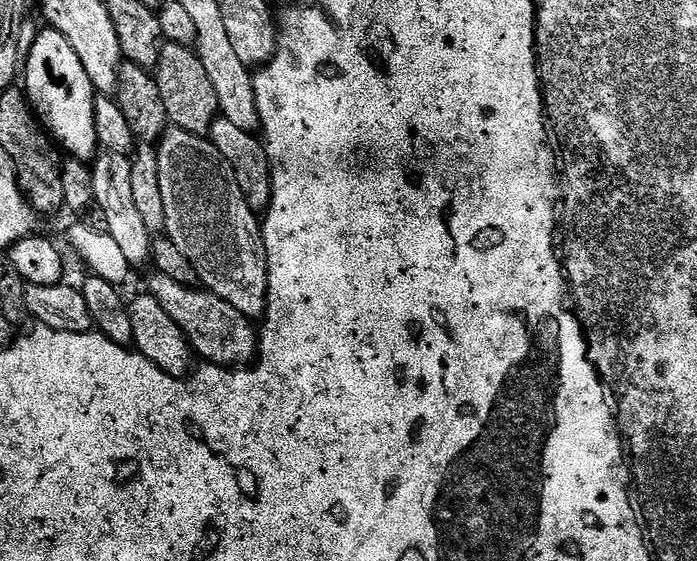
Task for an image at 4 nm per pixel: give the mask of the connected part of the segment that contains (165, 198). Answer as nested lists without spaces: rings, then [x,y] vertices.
[[[169,127],[155,145],[158,166],[158,186],[162,186],[162,202],[166,205],[164,232],[190,258],[190,266],[198,270],[200,284],[218,294],[234,310],[242,310],[249,318],[263,317],[268,307],[268,259],[264,245],[264,230],[257,209],[251,208],[236,181],[236,173],[224,163],[222,154],[211,139],[195,136],[181,128]]]

